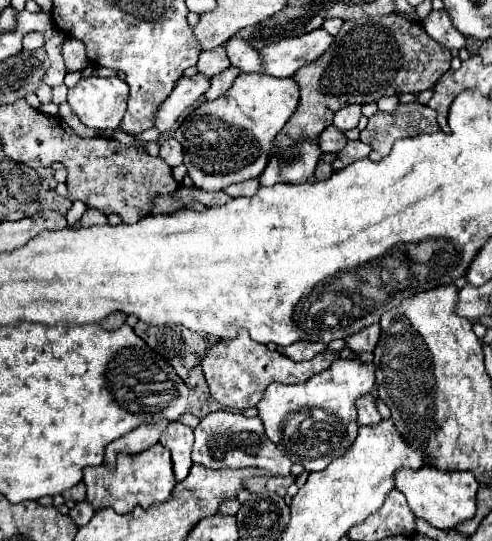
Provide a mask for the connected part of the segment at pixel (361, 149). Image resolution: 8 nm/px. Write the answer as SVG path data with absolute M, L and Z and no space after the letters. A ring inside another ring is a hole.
M360 140L348 142L348 144L344 146L344 150L338 154L338 158L334 160L332 168L334 168L334 170L342 170L342 168L346 168L348 164L352 164L352 162L356 162L356 160L360 160L360 158L366 158L368 154L370 154L370 146L368 146L368 144L364 144L364 142L360 142Z

